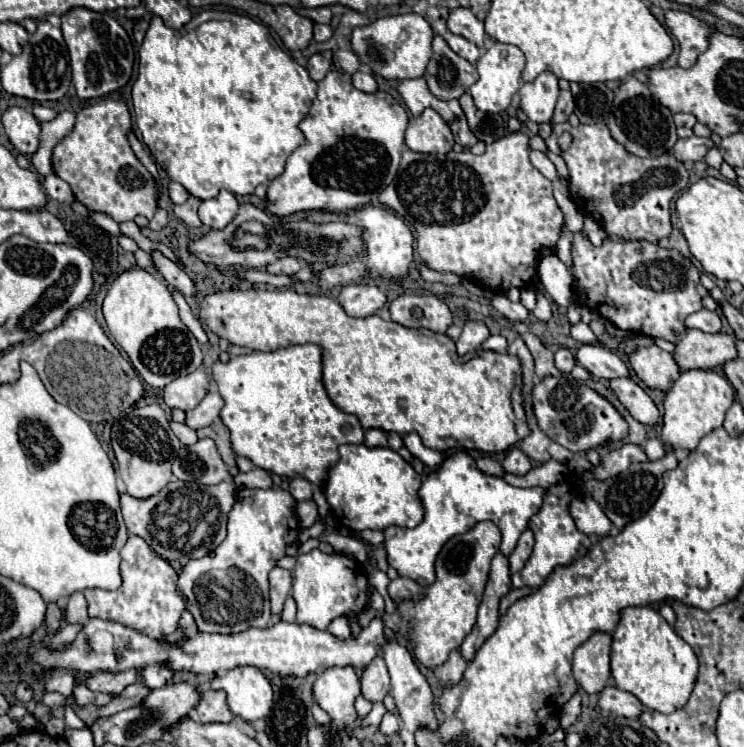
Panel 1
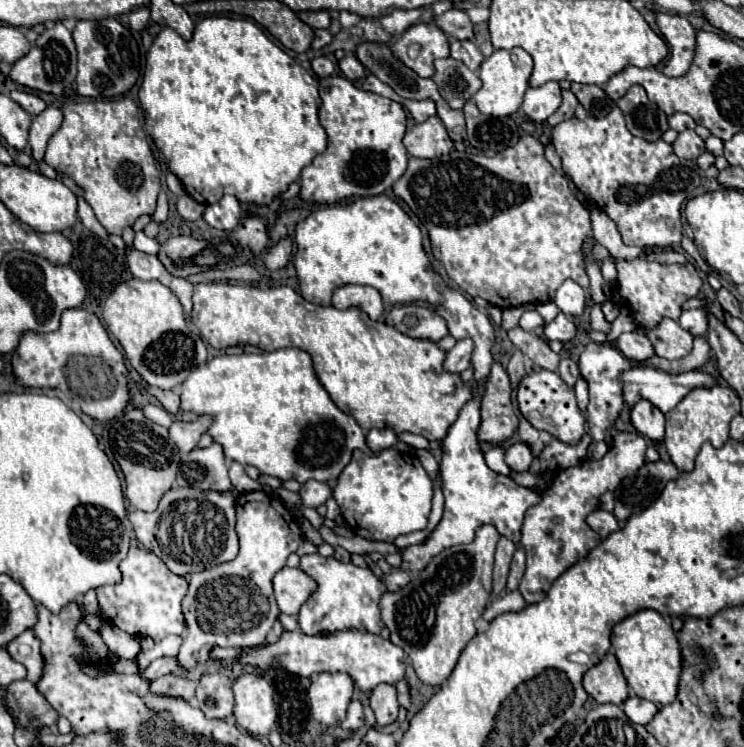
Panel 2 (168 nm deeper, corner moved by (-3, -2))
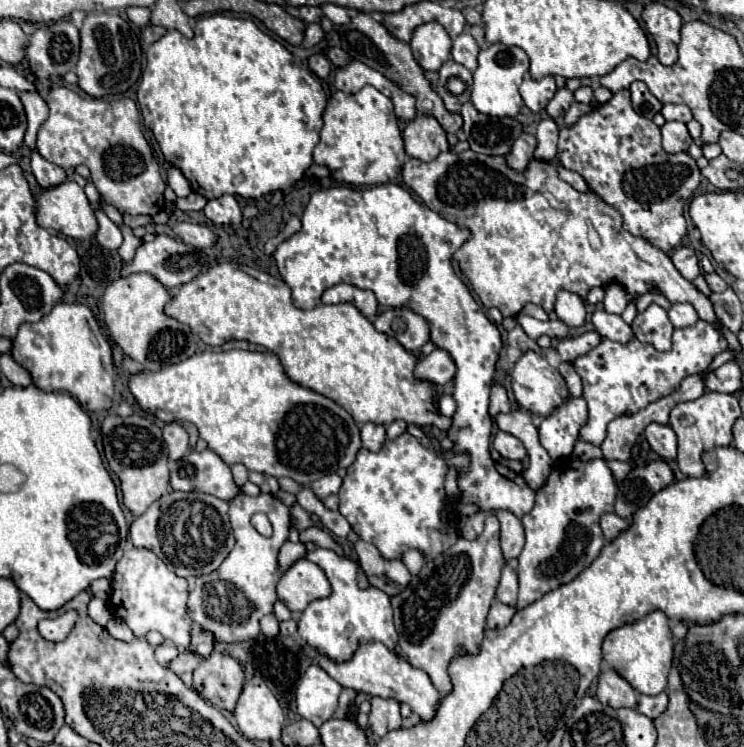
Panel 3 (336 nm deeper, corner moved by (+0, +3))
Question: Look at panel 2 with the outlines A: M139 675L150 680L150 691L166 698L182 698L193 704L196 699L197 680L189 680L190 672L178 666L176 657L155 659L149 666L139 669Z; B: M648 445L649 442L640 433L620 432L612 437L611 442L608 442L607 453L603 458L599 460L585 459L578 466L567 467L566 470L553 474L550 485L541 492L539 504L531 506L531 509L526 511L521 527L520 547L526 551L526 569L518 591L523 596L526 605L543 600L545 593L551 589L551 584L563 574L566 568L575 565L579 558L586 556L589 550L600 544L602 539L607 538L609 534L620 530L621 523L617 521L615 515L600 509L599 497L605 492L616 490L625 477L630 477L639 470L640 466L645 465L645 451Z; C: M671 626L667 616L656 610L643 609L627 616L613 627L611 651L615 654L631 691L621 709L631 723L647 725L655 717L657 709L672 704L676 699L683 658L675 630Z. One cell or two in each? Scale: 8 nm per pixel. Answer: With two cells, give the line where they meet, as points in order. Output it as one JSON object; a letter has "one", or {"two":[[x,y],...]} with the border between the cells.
{"A":{"two":[[188,676],[167,673],[150,681]]},"B":{"two":[[599,509],[593,510],[585,518],[585,521],[601,539]]},"C":{"two":[[631,692],[652,701],[659,707]]}}

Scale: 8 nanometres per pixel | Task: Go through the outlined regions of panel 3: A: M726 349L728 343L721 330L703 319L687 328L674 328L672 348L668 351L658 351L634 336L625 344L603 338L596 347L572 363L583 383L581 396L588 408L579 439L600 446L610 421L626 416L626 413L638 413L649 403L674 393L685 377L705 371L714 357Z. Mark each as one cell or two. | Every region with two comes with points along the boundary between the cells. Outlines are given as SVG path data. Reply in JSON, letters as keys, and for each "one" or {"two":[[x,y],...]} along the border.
{"A":"one"}

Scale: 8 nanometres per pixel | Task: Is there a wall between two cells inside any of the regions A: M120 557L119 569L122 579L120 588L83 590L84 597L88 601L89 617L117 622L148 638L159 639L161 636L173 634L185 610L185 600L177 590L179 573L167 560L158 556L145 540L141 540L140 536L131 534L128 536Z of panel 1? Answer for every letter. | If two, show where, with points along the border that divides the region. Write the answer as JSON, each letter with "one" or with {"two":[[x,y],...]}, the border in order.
{"A":"one"}

